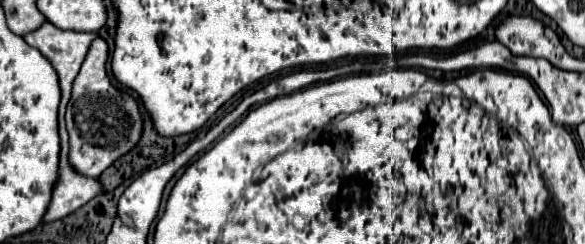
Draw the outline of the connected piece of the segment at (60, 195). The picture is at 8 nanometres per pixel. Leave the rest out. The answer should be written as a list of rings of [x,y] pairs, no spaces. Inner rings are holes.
[[[65,135],[61,139],[63,141],[61,141],[59,185],[55,185],[53,199],[51,199],[49,211],[45,215],[45,223],[75,213],[85,203],[89,203],[93,197],[103,193],[103,185],[99,183],[99,179],[83,177],[81,173],[75,173],[75,169],[71,169],[71,165],[69,165],[69,141]]]

